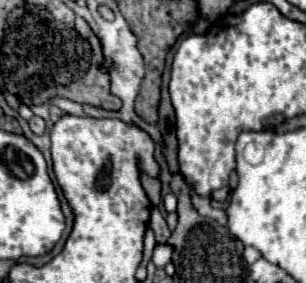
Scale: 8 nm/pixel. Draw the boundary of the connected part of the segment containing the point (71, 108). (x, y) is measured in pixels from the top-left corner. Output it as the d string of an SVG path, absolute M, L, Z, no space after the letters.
M55 97L49 101L50 104L61 108L65 113L77 116L87 116L82 105L65 98Z

